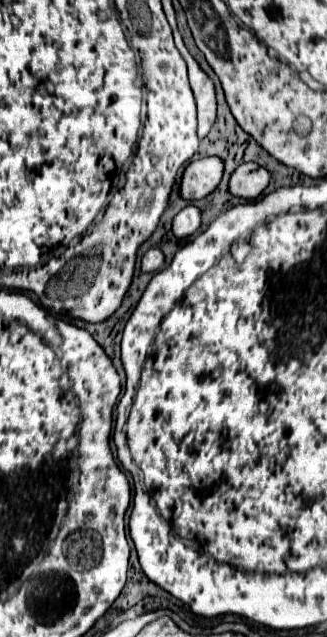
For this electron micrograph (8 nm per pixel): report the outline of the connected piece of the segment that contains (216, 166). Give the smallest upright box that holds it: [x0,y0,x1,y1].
[181,157,225,201]

